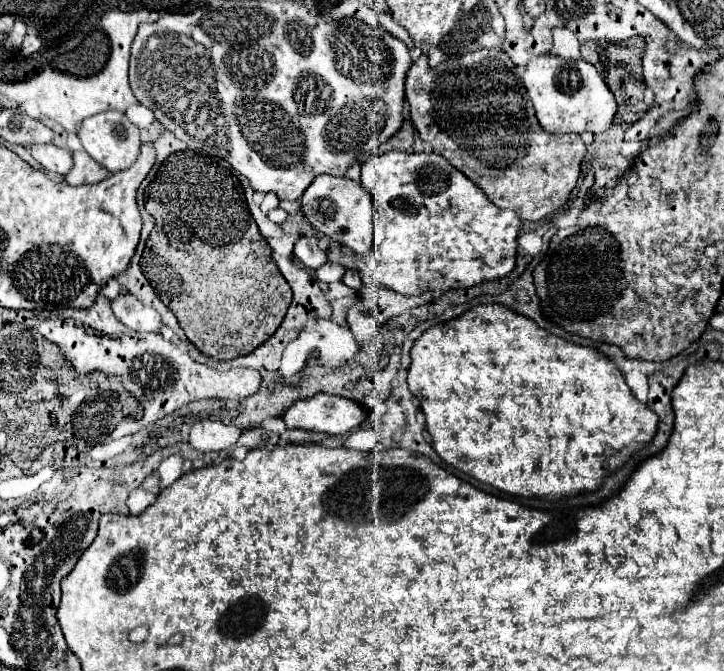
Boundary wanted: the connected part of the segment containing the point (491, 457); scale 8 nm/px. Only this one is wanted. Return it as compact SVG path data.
M478 305L458 319L452 319L448 323L442 323L424 331L412 349L408 385L412 395L420 401L420 409L426 415L426 431L432 437L432 447L438 453L438 457L448 465L452 465L454 469L460 469L482 483L488 483L500 491L520 495L520 497L560 501L564 497L596 491L612 471L620 469L620 465L624 465L636 451L640 451L652 441L658 427L658 417L652 413L652 409L648 409L646 405L642 405L638 399L632 397L630 387L626 385L624 377L618 373L618 367L606 361L602 353L590 347L580 347L564 339L558 339L548 331L542 331L532 319L518 315L516 311L506 309L502 305Z

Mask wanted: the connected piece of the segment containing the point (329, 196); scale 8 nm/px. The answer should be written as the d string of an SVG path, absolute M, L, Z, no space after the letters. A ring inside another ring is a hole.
M318 175L310 189L300 199L304 217L310 221L310 225L328 235L332 241L350 247L354 253L368 257L374 245L374 207L372 207L372 197L366 193L366 189L348 179L348 177L332 177L332 175Z

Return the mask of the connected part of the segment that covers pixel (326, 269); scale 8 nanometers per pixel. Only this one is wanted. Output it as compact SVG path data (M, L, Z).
M326 263L320 269L316 269L316 277L320 283L334 283L334 281L342 281L344 277L344 267L334 265L334 263Z

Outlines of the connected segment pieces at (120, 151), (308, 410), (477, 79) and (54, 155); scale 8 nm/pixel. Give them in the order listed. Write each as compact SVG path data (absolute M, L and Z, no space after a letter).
M104 111L98 115L92 115L88 119L82 121L82 127L78 131L80 143L84 147L84 151L96 161L100 163L108 173L118 173L128 169L138 153L140 153L140 129L136 125L132 125L128 121L128 117L120 111Z
M324 393L306 401L296 401L282 415L288 429L306 429L328 435L344 435L362 425L366 417L368 411L364 405Z
M474 51L460 59L444 61L438 67L430 67L426 55L422 55L408 71L406 99L410 103L410 119L422 141L430 143L434 153L446 157L472 179L494 205L516 211L524 221L540 221L568 201L580 177L586 145L580 137L574 137L574 133L570 133L570 137L550 137L550 133L542 133L522 79L516 75L514 63L506 53Z
M36 143L32 145L32 157L50 173L56 173L64 177L70 171L72 165L72 153L66 149L60 149L52 143Z

